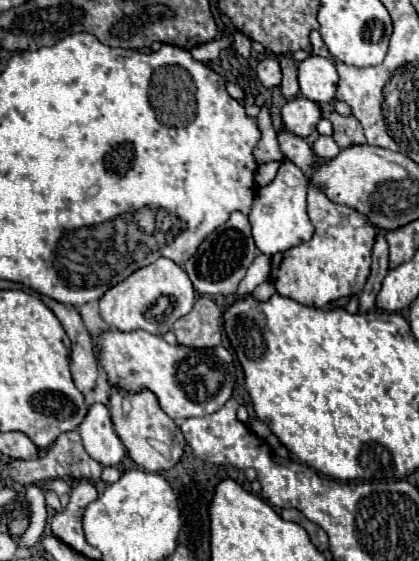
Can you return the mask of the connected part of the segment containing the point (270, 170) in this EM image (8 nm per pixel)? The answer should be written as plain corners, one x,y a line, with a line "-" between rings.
269,161
269,163
263,163
263,165
257,169
257,173
255,173
255,183
257,183
259,187
269,185
269,183
275,179
275,175
277,175
279,167
281,167
281,163
279,163
279,161

